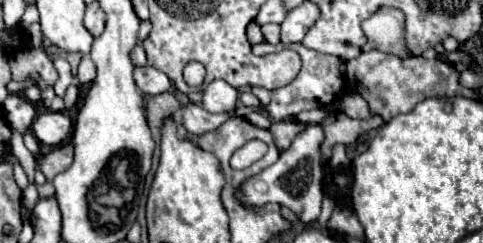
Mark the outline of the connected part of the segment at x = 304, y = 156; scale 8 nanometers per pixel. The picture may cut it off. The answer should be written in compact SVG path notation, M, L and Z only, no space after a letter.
M308 124L304 132L296 136L292 146L280 154L278 162L262 170L258 176L250 178L242 186L240 200L244 204L252 206L264 206L268 202L278 202L280 206L290 208L300 222L314 224L320 216L324 188L322 188L322 162L320 162L320 142L322 142L322 130L314 124Z

